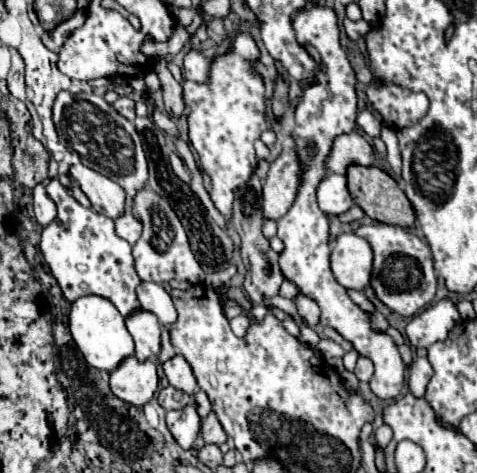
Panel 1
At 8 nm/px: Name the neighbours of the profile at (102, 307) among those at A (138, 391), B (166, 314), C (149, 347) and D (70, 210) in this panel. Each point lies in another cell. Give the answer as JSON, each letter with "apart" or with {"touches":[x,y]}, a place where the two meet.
{"A":{"touches":[121,363]},"B":"apart","C":{"touches":[130,335]},"D":{"touches":[104,299]}}

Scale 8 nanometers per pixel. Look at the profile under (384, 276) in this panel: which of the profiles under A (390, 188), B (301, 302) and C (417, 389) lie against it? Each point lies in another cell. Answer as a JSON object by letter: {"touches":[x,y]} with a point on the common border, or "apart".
{"A":{"touches":[386,222]},"B":"apart","C":"apart"}

